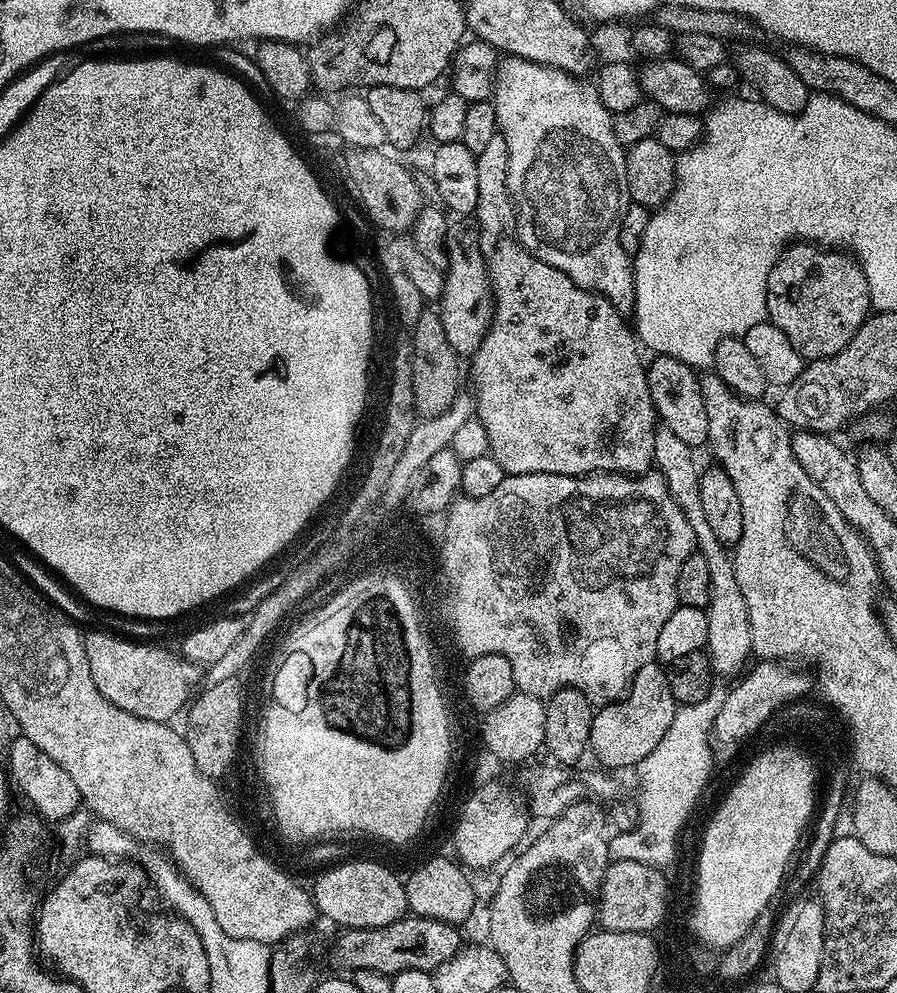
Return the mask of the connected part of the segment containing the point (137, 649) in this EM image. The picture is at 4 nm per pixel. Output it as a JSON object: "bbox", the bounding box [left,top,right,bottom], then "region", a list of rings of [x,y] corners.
{"bbox":[84,632,199,724],"region":[[[92,632],[84,636],[86,662],[90,662],[90,678],[94,678],[94,686],[98,686],[114,706],[138,718],[159,724],[171,721],[170,718],[179,711],[181,713],[189,703],[190,692],[197,687],[199,667],[177,653],[174,655],[164,648],[155,648],[155,643],[125,639],[108,632]]]}

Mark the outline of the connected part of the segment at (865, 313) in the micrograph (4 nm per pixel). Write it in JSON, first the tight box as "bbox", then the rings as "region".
{"bbox":[767,242,871,362],"region":[[[797,242],[780,253],[780,261],[773,266],[768,279],[767,319],[778,326],[786,338],[790,338],[790,346],[794,346],[794,350],[798,350],[798,354],[808,362],[838,355],[868,319],[871,308],[866,274],[860,268],[860,263],[843,250]]]}

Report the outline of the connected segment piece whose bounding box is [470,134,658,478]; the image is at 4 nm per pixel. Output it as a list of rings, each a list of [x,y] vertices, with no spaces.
[[[497,135],[482,149],[482,154],[476,156],[478,166],[478,206],[474,213],[474,223],[480,229],[480,249],[486,262],[488,279],[492,282],[492,321],[486,330],[486,338],[482,338],[482,346],[470,358],[472,364],[471,395],[475,401],[475,419],[486,426],[489,453],[504,473],[510,476],[518,474],[562,474],[563,476],[590,476],[593,474],[623,474],[637,477],[647,473],[653,467],[654,436],[658,427],[656,407],[652,404],[648,389],[648,374],[645,361],[640,361],[641,345],[638,343],[633,329],[625,317],[605,296],[579,288],[562,270],[542,262],[538,257],[530,255],[520,243],[516,235],[516,208],[512,204],[512,195],[508,192],[508,167],[510,166],[510,150],[506,150],[506,138]]]

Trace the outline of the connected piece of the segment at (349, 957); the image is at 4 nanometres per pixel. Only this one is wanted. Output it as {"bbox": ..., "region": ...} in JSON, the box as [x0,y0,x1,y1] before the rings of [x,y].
{"bbox":[332,914,462,977],"region":[[[411,914],[390,922],[381,928],[346,928],[339,934],[332,948],[332,960],[349,973],[358,970],[374,970],[383,976],[394,977],[402,970],[422,970],[435,973],[442,962],[454,958],[462,947],[461,929],[454,924],[443,924],[430,918]]]}

